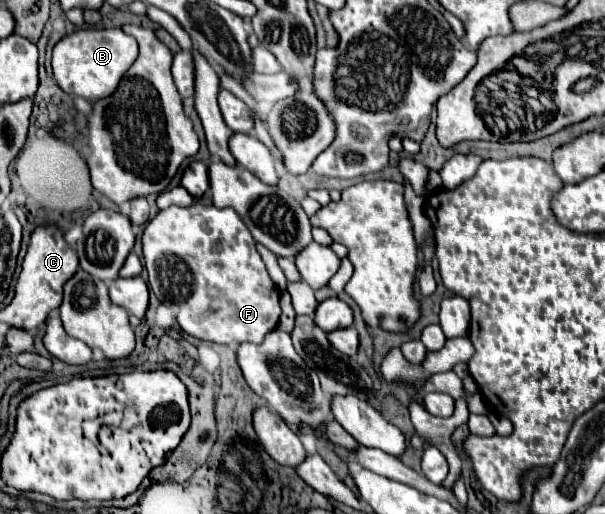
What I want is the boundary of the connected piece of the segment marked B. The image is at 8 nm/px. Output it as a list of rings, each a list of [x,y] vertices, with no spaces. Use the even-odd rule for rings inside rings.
[[[80,28],[64,36],[52,52],[52,70],[58,86],[64,92],[74,92],[90,102],[104,98],[116,90],[116,82],[124,76],[124,70],[132,66],[138,54],[138,44],[132,36],[124,34],[120,28]]]

